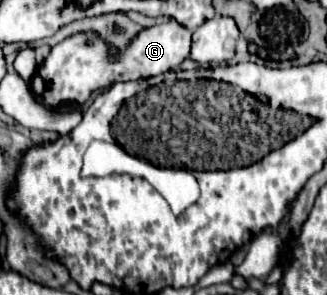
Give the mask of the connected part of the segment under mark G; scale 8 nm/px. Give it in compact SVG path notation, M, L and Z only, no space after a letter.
M177 20L143 28L127 48L113 52L113 48L97 32L73 34L51 48L47 58L39 64L31 78L31 96L47 110L61 110L61 106L75 104L81 108L95 90L107 90L117 82L151 78L177 68L191 52L191 32Z

